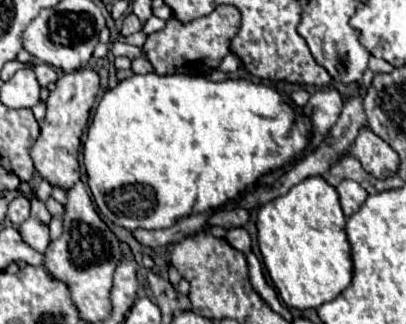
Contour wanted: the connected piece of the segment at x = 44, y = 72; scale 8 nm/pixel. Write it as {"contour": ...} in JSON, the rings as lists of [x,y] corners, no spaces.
{"contour":[[[41,63],[35,67],[35,75],[37,75],[37,81],[41,87],[47,87],[49,83],[57,81],[57,73],[53,71],[53,67],[49,67],[47,63]]]}

